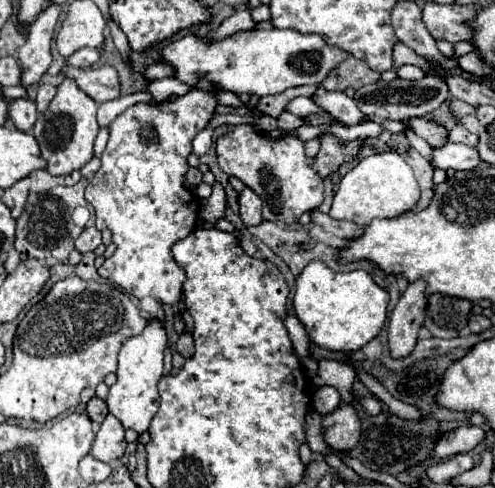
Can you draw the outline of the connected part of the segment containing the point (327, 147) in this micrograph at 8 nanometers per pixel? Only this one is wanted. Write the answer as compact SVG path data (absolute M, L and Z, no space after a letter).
M324 133L318 135L320 141L320 151L314 159L314 163L310 165L322 179L330 177L332 173L338 171L340 165L350 163L358 157L358 151L362 149L362 145L366 143L364 139L354 139L354 141L342 141L332 133Z

